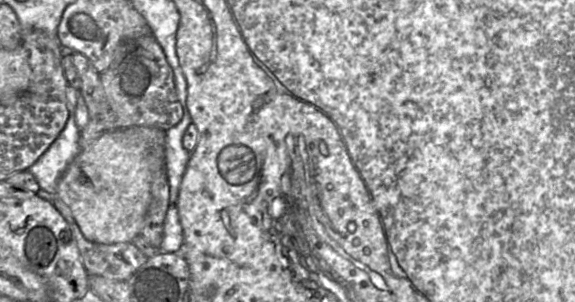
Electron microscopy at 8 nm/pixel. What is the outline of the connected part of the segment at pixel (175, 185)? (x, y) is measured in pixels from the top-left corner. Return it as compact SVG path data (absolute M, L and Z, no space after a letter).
M182 107L183 117L175 126L165 131L165 164L169 183L169 202L175 205L179 186L185 173L190 152L182 146L182 137L192 123L187 107Z

